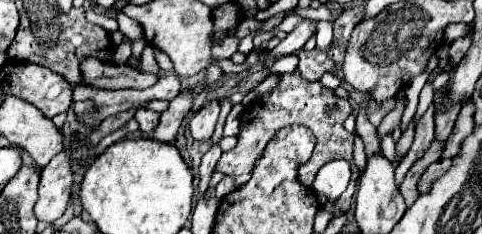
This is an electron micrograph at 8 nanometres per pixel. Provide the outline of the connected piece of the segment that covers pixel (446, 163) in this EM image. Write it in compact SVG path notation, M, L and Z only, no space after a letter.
M438 160L438 162L430 164L430 166L426 168L426 172L422 174L420 182L418 182L418 192L422 192L422 194L428 192L430 186L432 186L432 182L434 182L436 178L440 178L440 176L450 168L450 164L452 164L452 160Z

